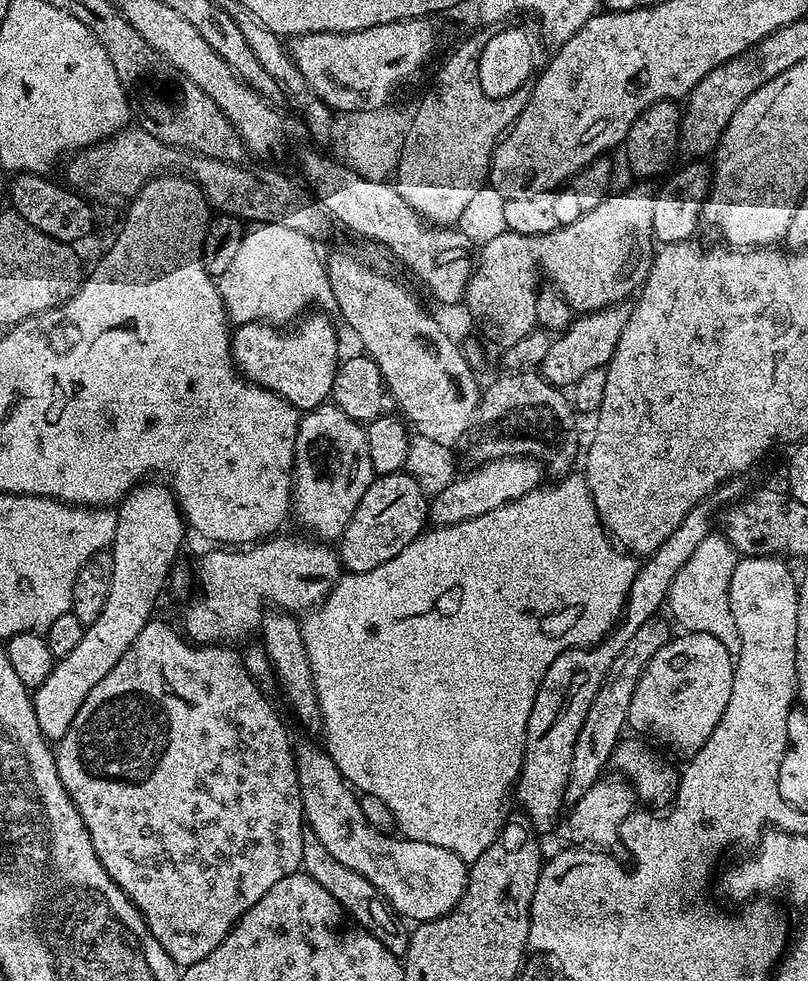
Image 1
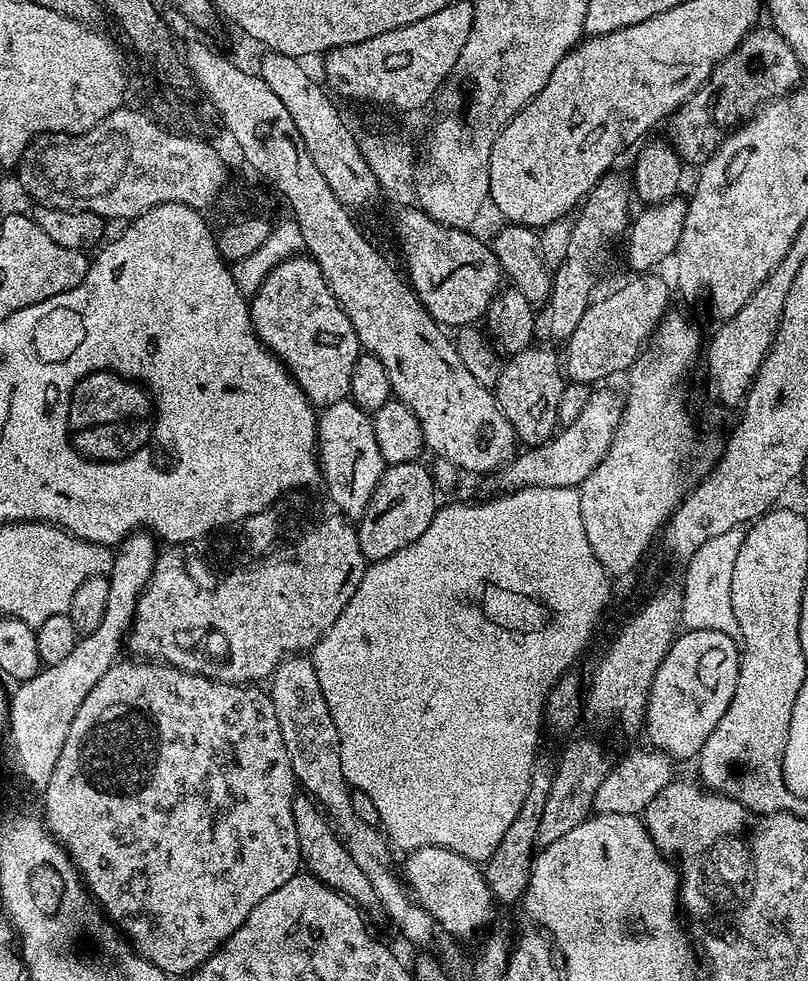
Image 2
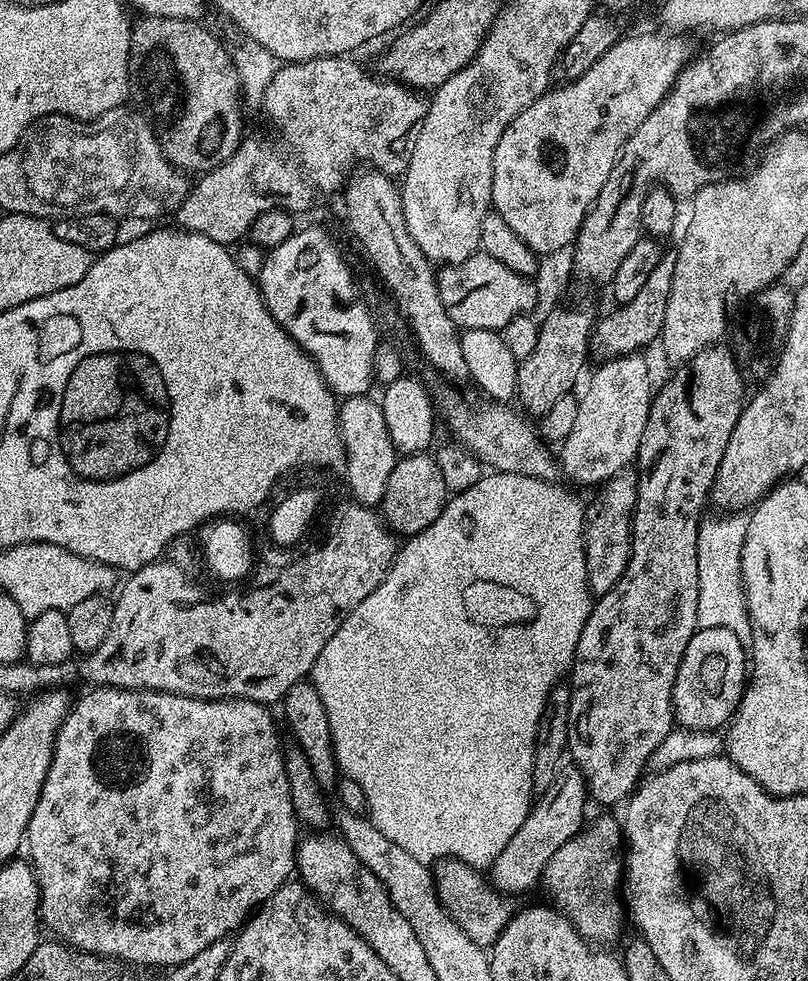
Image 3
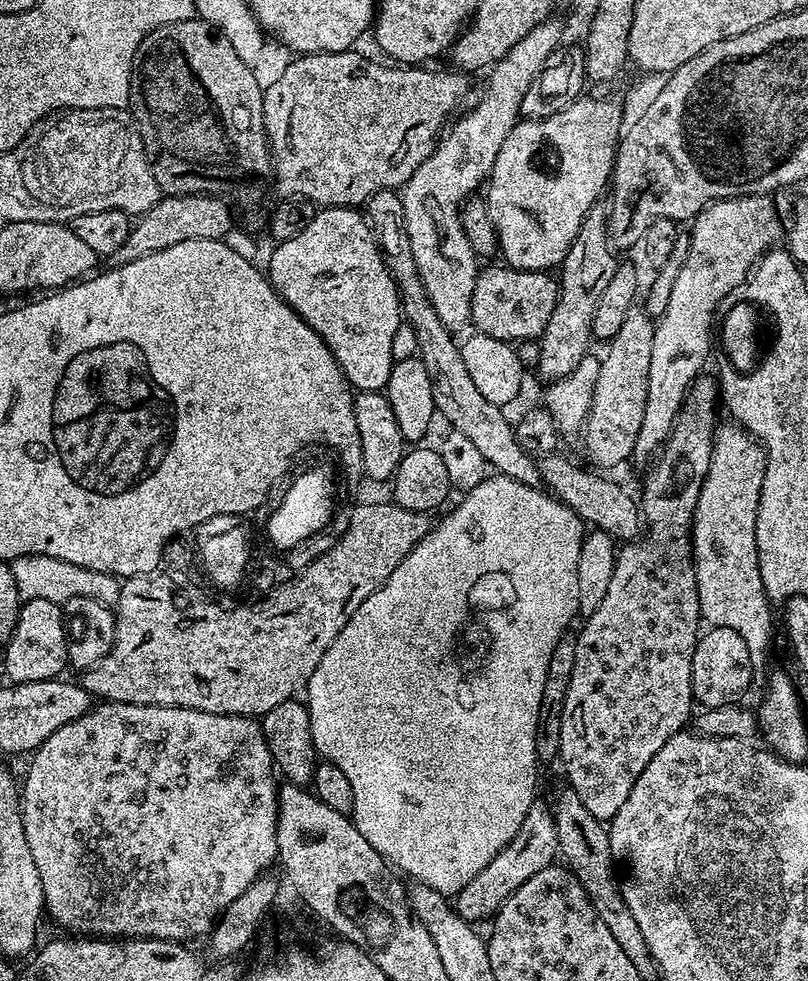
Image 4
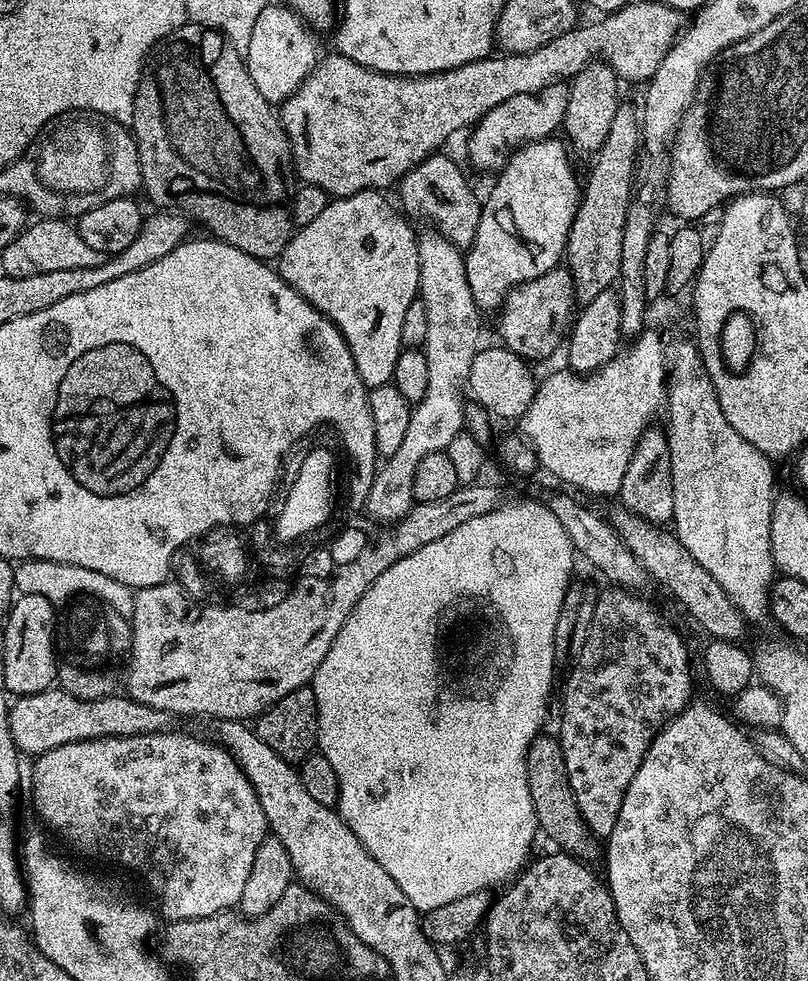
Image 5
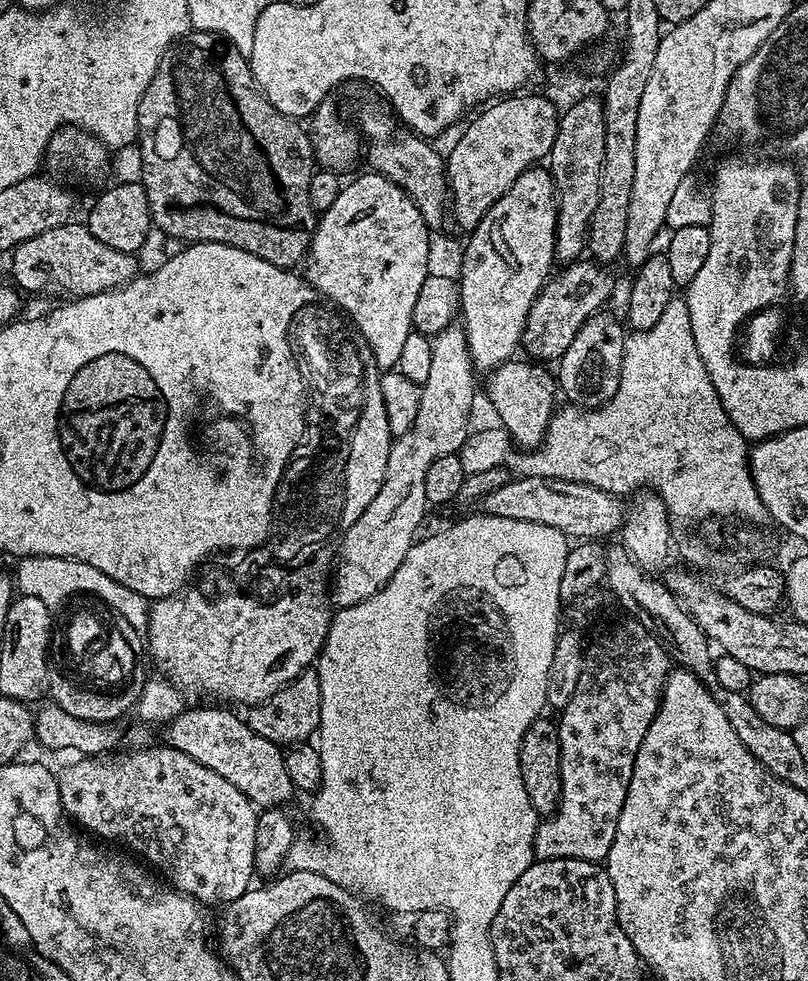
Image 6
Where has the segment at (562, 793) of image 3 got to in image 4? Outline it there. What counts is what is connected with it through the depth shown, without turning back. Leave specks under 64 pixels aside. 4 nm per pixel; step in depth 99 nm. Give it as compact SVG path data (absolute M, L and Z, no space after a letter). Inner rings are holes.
M543 799L533 800L530 810L526 810L526 818L522 818L522 826L518 826L518 834L510 838L510 842L499 854L496 855L461 892L455 893L454 907L463 920L477 922L476 920L487 921L496 915L496 911L501 908L506 898L522 886L522 882L527 882L529 878L534 878L538 870L549 867L553 863L552 859L557 859L560 847L558 846L558 830L554 830L554 818L552 809L547 803L543 804Z

